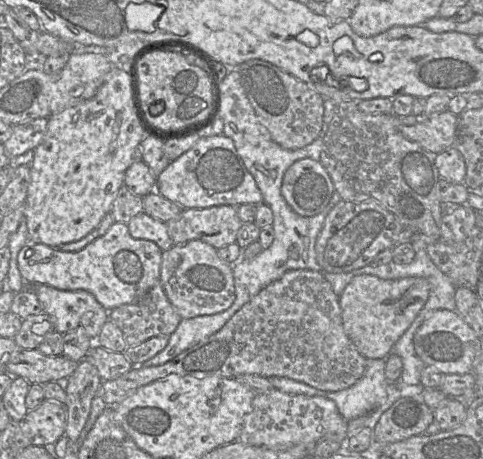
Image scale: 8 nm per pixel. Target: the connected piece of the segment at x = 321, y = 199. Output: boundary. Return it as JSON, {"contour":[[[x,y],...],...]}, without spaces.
{"contour":[[[309,158],[294,162],[282,180],[282,196],[294,212],[304,217],[321,212],[334,192],[334,184],[321,162]]]}

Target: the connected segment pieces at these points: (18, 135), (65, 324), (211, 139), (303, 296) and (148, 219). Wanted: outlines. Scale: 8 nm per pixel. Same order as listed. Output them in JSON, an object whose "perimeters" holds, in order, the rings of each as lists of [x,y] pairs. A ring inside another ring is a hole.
{"perimeters":[[[[37,118],[13,125],[13,132],[3,144],[10,158],[35,149],[43,140],[48,126],[48,118]]],[[[49,285],[34,286],[34,292],[48,314],[57,332],[82,328],[94,340],[109,320],[109,312],[97,301],[95,296],[85,290],[59,290]]],[[[222,135],[204,136],[169,165],[156,179],[155,191],[183,209],[219,205],[261,204],[263,196],[239,157],[233,141]]],[[[309,269],[287,271],[244,304],[216,333],[202,339],[172,360],[157,366],[133,366],[125,374],[103,381],[97,395],[108,405],[117,405],[138,388],[169,375],[222,376],[242,375],[286,377],[308,384],[323,391],[339,391],[354,385],[364,374],[367,358],[364,357],[346,334],[339,303],[339,296],[326,280],[324,272]]],[[[146,213],[138,214],[127,224],[133,238],[150,240],[162,251],[166,251],[174,245],[166,224]]]]}

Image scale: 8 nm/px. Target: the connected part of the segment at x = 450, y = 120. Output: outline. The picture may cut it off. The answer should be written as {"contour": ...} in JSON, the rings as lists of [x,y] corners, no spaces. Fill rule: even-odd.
{"contour":[[[445,110],[412,126],[400,124],[400,132],[424,149],[439,154],[453,146],[457,124],[458,116]]]}

